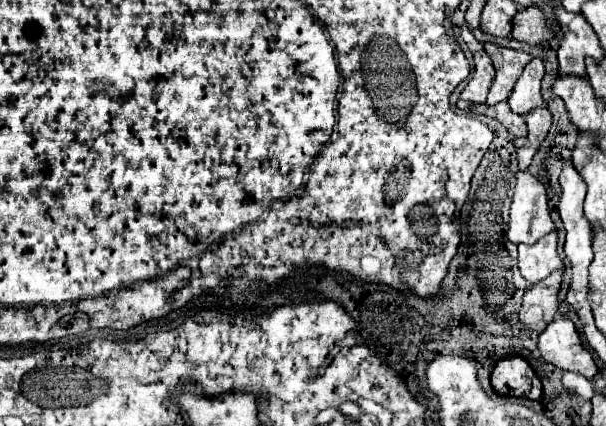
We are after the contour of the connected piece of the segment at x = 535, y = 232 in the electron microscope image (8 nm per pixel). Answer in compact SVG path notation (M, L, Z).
M529 172L515 174L515 190L507 236L515 244L531 244L555 230L549 214L545 186Z

